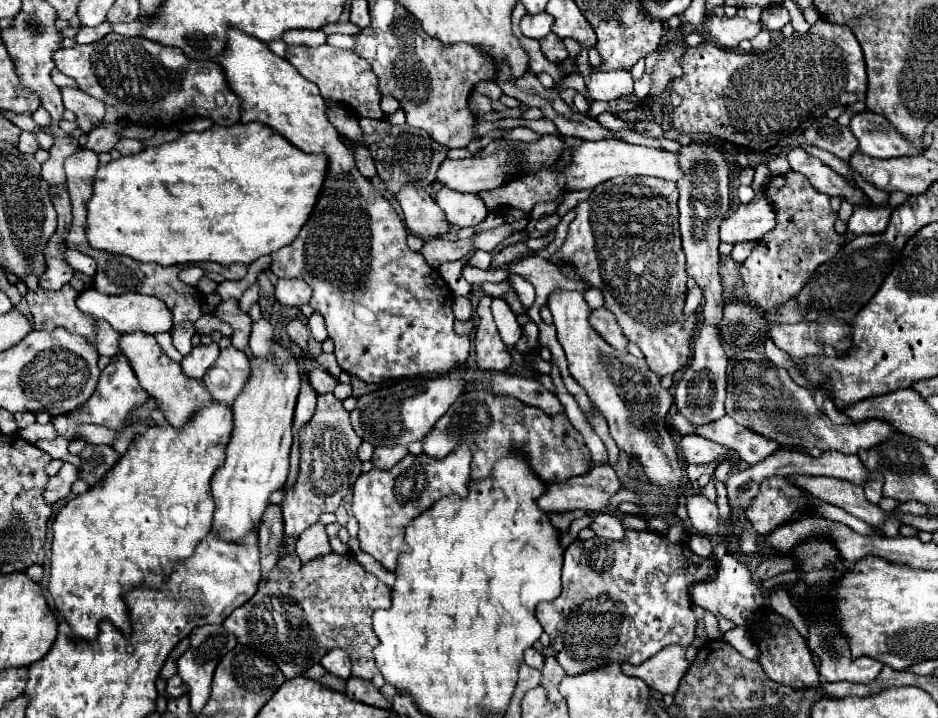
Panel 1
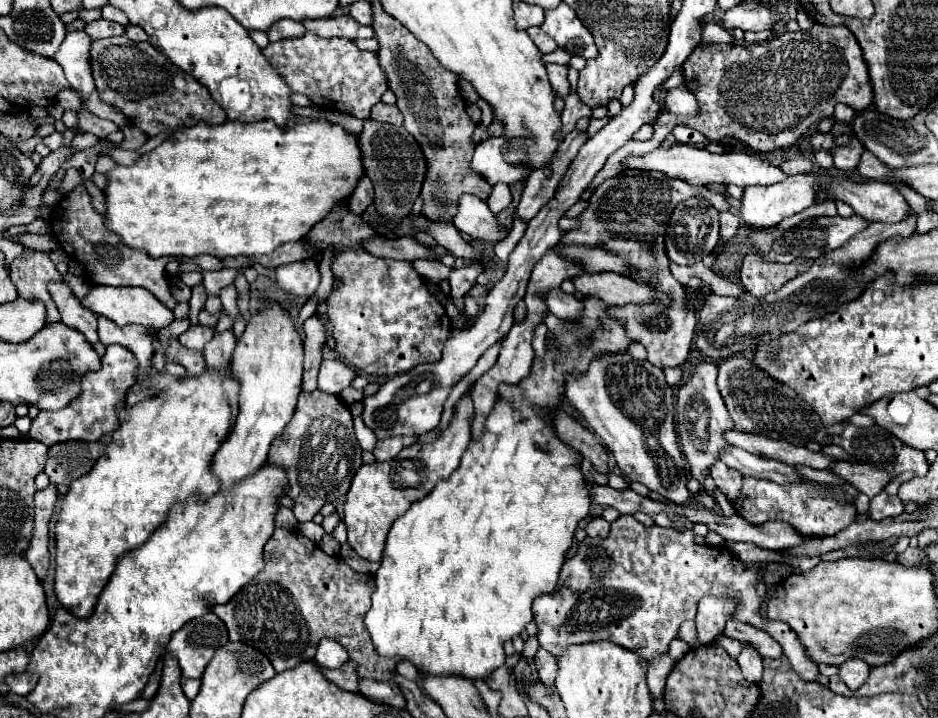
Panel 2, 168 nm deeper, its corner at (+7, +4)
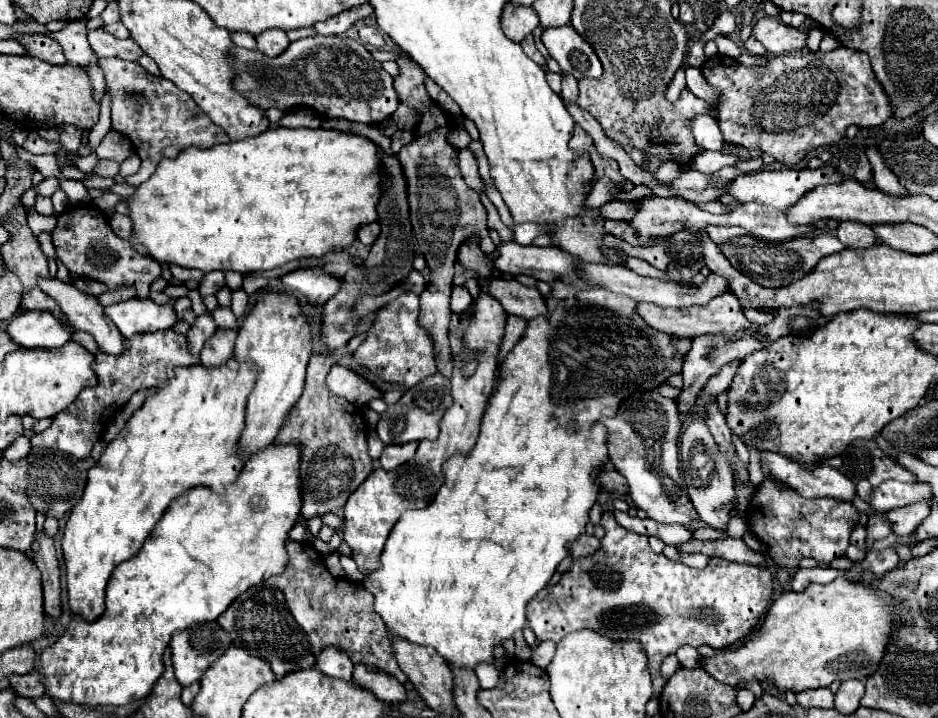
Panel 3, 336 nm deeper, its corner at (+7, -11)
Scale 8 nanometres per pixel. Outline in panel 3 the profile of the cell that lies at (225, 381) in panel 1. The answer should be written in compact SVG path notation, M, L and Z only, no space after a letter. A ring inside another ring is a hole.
M218 328L218 332L206 342L206 348L200 352L200 362L206 368L226 364L234 354L234 340L238 330L224 330Z

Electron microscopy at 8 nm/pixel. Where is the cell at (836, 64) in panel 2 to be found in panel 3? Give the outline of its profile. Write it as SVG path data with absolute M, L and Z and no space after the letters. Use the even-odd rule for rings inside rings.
M838 46L836 50L832 52L792 52L792 54L782 54L782 56L772 56L768 58L766 66L742 66L738 60L730 58L730 56L722 56L722 54L716 54L712 56L710 60L706 60L706 64L702 66L702 74L704 78L708 80L710 86L718 88L720 90L720 98L718 98L718 104L716 104L716 120L718 120L718 126L720 126L720 132L722 132L722 138L726 144L736 144L736 146L744 146L746 150L750 152L758 152L758 154L770 154L776 158L776 162L780 162L782 166L786 168L794 168L798 166L810 150L818 148L818 146L824 146L824 144L834 144L838 142L846 128L850 124L858 126L858 128L874 128L874 126L880 126L884 124L888 118L890 118L890 102L886 102L886 96L882 92L882 86L874 80L874 72L872 72L872 66L870 66L870 60L866 56L866 52L860 52L860 50L852 50L852 48L846 48L846 46Z

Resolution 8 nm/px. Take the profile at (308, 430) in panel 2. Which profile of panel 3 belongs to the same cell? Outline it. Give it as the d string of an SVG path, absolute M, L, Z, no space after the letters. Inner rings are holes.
M314 354L308 364L304 394L290 410L290 420L282 428L276 444L300 446L300 482L302 482L302 516L306 520L336 512L346 506L348 496L368 478L374 470L366 452L366 424L362 410L330 396L326 392L326 372L334 366L334 360L322 354Z

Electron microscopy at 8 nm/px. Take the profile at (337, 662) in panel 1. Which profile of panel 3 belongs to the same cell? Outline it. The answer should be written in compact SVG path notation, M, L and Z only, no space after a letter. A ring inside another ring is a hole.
M326 648L320 652L318 660L316 660L316 668L330 676L330 678L338 678L338 680L350 680L352 678L352 668L354 664L350 662L350 658L340 650L340 648Z

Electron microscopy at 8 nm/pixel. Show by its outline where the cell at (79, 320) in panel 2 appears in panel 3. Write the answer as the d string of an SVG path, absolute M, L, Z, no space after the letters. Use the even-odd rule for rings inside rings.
M34 288L34 292L30 292L30 296L26 296L24 308L26 308L26 310L48 310L50 314L54 314L58 320L62 320L62 322L68 326L70 334L76 332L76 328L66 320L66 314L64 314L62 308L58 306L58 302L56 302L54 298L50 298L48 294L44 294L40 288Z

